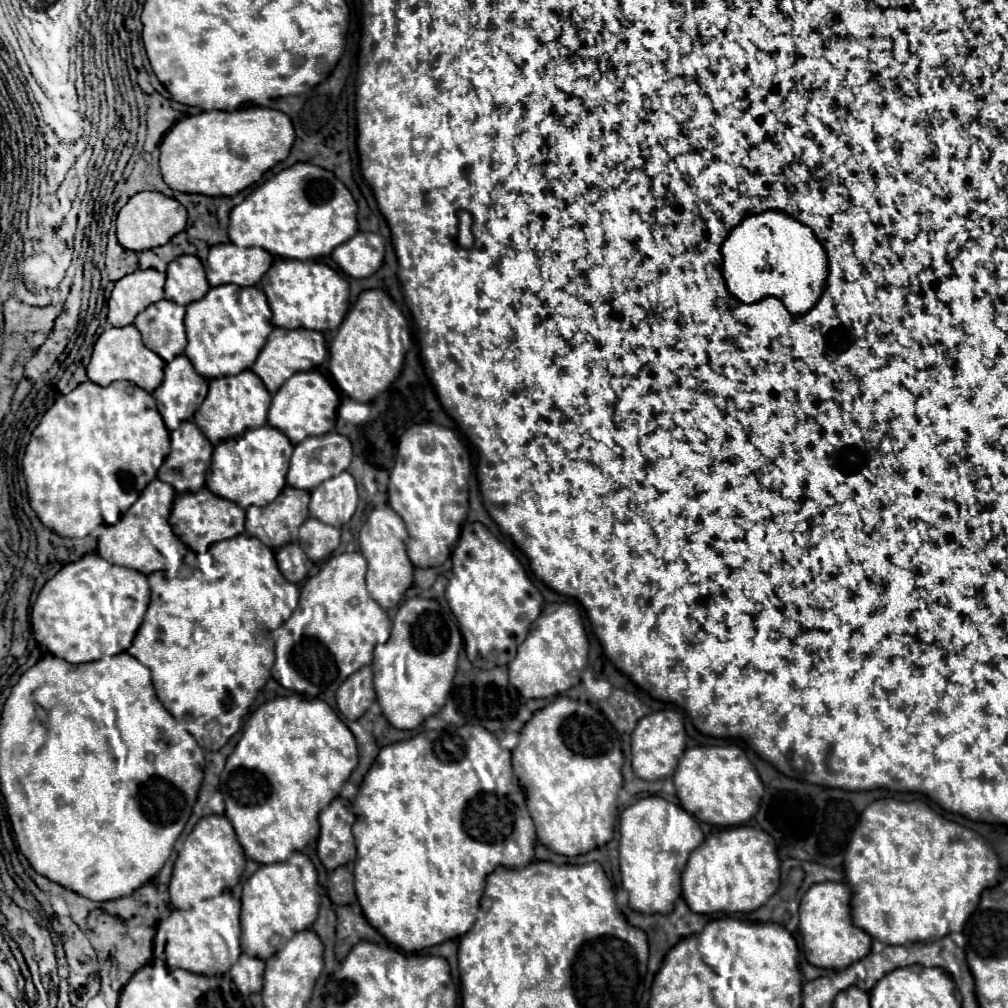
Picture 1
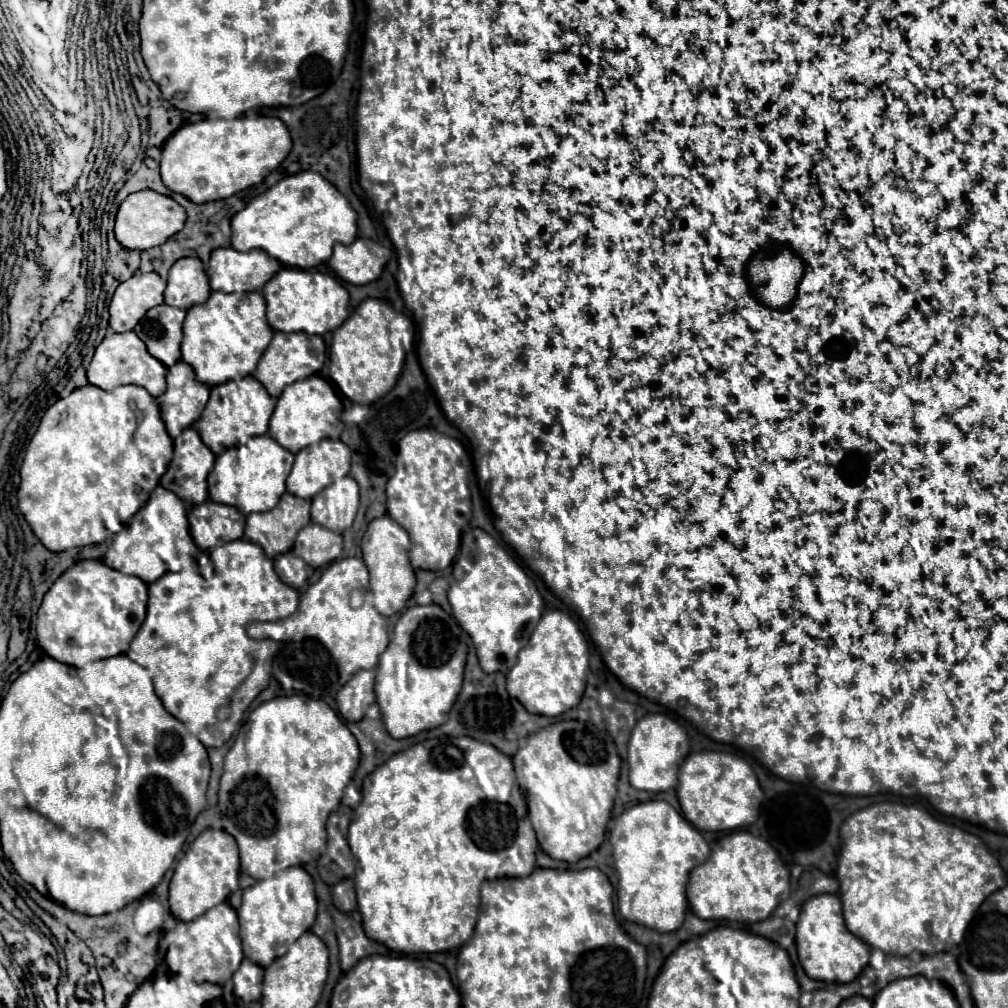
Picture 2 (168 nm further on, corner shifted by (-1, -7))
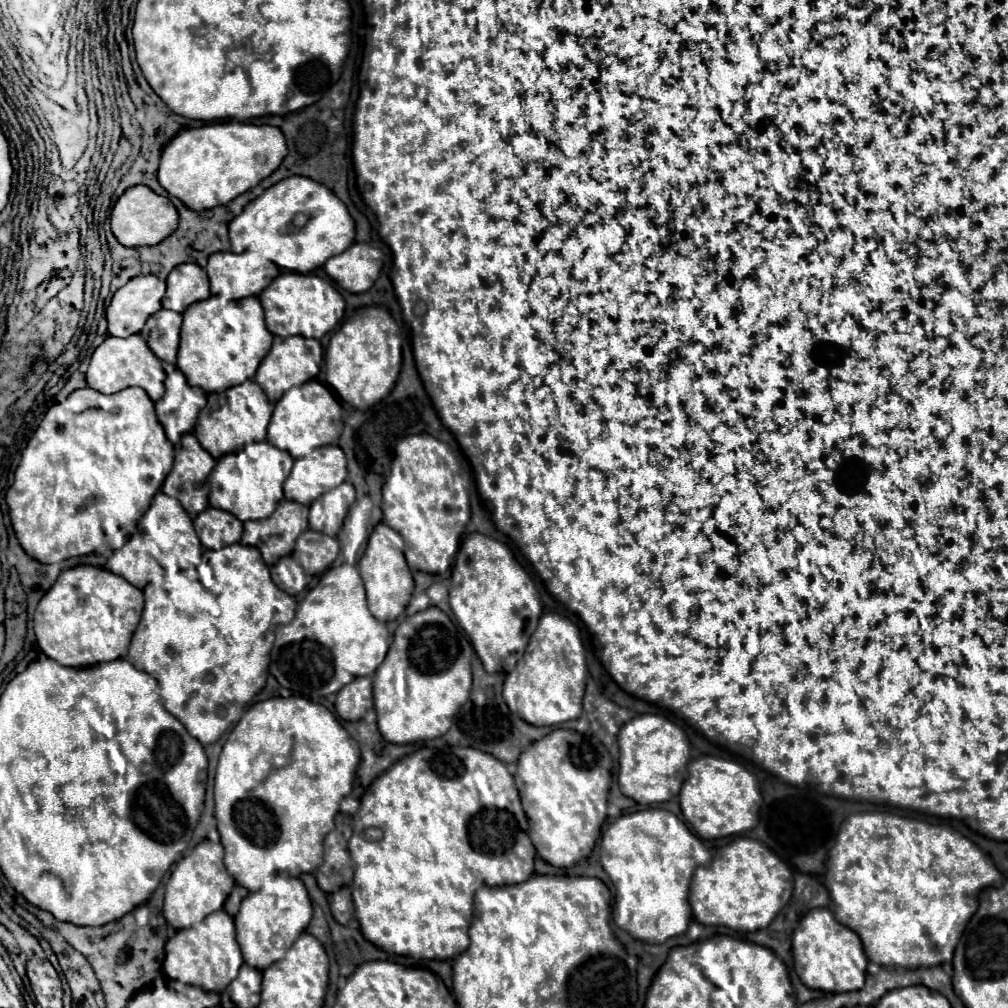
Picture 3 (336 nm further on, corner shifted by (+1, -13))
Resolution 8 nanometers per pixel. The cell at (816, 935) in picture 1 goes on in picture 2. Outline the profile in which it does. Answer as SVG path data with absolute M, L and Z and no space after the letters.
M817 894L811 896L801 910L801 918L797 922L797 952L799 962L809 978L823 982L851 982L867 966L871 948L847 930L839 896Z

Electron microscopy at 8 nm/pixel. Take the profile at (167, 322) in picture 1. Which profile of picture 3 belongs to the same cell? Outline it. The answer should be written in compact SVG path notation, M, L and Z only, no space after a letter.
M159 310L147 320L145 328L141 330L141 336L145 338L145 342L153 350L153 354L167 364L175 364L175 360L177 360L181 320L183 318L179 312Z

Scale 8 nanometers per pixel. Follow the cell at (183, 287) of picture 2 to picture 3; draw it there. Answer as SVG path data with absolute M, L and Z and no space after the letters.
M179 264L167 278L163 308L183 312L193 302L207 300L209 296L211 292L207 272L197 264Z

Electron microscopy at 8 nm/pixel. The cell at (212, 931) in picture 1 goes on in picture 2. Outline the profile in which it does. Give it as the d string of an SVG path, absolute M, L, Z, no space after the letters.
M227 902L207 910L197 920L177 922L177 926L169 934L169 940L171 940L171 944L169 944L169 950L165 956L169 970L175 974L181 974L181 976L189 976L195 982L225 984L243 960L237 911L231 908Z

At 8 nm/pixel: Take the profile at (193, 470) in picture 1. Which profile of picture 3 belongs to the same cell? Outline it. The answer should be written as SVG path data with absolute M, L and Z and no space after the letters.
M185 434L177 444L175 466L163 484L163 492L181 502L189 516L201 514L209 502L209 472L215 466L215 458L201 448L193 434Z

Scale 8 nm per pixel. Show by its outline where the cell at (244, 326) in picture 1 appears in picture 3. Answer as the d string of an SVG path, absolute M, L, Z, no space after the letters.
M211 296L191 304L183 312L181 344L177 352L177 368L185 372L189 384L205 392L223 392L255 376L259 362L273 344L273 334L265 326L263 308L255 296L245 300L225 300Z

